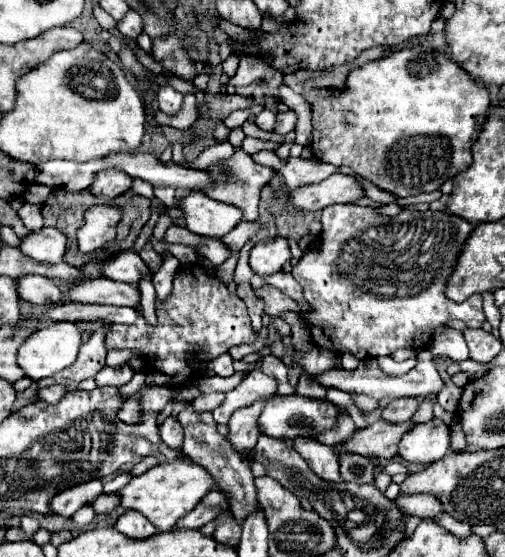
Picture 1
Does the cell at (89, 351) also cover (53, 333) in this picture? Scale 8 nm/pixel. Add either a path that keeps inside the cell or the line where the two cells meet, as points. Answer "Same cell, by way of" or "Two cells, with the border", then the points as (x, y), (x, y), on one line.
Two cells, with the border (37, 383), (38, 380), (56, 375), (58, 372), (69, 368), (76, 361), (83, 341)

